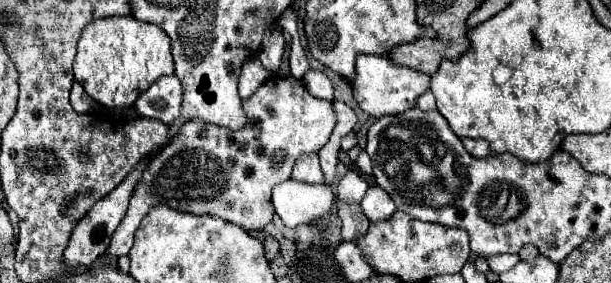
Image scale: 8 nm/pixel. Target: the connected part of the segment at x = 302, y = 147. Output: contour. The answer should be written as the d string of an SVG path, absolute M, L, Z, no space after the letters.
M273 77L243 101L249 123L241 131L189 121L179 135L161 149L143 173L129 209L111 237L109 257L127 255L141 219L153 205L167 205L193 215L221 217L247 231L261 231L273 221L271 189L291 177L301 153L317 153L333 133L337 123L333 101L315 99L307 93L301 79Z

